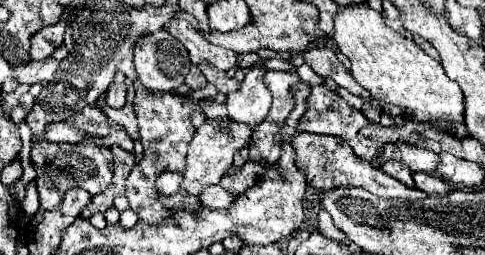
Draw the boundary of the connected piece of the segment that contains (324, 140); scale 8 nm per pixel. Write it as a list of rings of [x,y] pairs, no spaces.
[[[296,133],[292,137],[292,149],[296,149],[296,167],[304,173],[306,183],[314,187],[316,191],[328,191],[334,187],[362,187],[376,197],[384,199],[426,199],[428,195],[420,189],[408,189],[394,177],[388,177],[382,169],[374,169],[368,161],[362,161],[356,157],[352,147],[340,139],[340,137],[330,137],[330,135],[314,135],[314,133]]]

